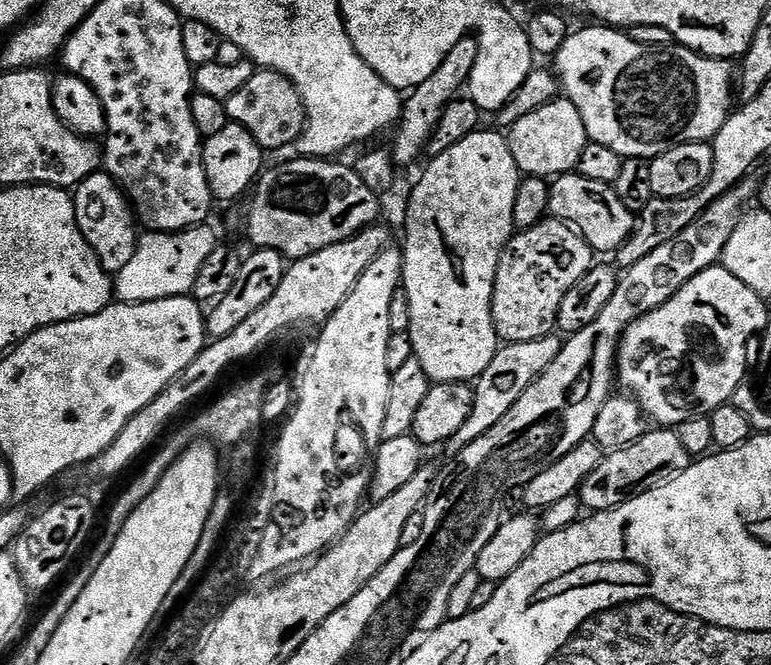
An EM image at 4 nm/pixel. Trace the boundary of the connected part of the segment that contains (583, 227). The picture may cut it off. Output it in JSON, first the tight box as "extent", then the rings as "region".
{"extent":[548,174,634,254],"region":[[[565,174],[551,181],[548,211],[555,219],[571,224],[596,254],[615,253],[632,233],[634,213],[622,206],[622,198],[618,198],[615,187],[579,174]]]}

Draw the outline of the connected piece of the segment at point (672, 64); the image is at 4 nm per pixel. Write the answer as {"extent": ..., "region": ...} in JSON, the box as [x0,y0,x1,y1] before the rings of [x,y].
{"extent":[554,26,734,158],"region":[[[611,26],[592,27],[596,28],[584,28],[581,32],[573,31],[569,34],[566,42],[562,42],[562,50],[558,50],[554,57],[554,72],[558,77],[559,87],[563,95],[578,110],[578,114],[582,114],[582,122],[586,126],[591,143],[607,146],[609,150],[614,150],[614,154],[622,158],[651,158],[660,156],[668,148],[679,144],[711,142],[718,134],[718,130],[722,130],[722,126],[727,122],[734,108],[734,103],[732,104],[732,96],[734,100],[734,64],[732,60],[716,60],[712,56],[701,56],[699,52],[684,48],[675,42],[662,46],[646,46],[642,42],[634,42],[634,38],[630,38],[627,31],[617,30]]]}

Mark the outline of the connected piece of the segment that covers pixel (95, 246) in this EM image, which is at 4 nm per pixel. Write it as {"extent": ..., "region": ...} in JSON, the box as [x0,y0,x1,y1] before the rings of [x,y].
{"extent":[74,170,138,274],"region":[[[104,170],[88,176],[74,188],[76,202],[76,221],[86,238],[86,242],[94,250],[96,257],[109,274],[121,272],[134,258],[138,232],[132,229],[134,209],[124,189]]]}

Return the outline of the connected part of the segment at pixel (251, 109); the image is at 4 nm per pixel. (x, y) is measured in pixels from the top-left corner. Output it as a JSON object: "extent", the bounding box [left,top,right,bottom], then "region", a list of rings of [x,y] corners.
{"extent":[224,70,304,150],"region":[[[258,70],[235,94],[224,101],[224,108],[228,111],[228,119],[233,124],[242,126],[252,135],[254,142],[265,150],[271,148],[289,148],[296,143],[296,139],[304,129],[304,103],[290,78],[277,72]]]}

